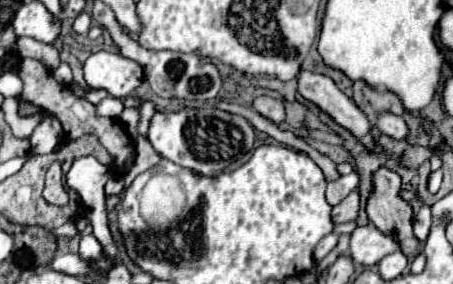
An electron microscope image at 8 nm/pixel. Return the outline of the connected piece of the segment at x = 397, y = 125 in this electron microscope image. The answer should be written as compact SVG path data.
M381 113L381 115L377 115L375 127L381 133L385 133L385 135L389 135L393 139L399 139L399 141L405 141L407 135L409 135L409 129L407 129L403 117L393 115L393 113Z

